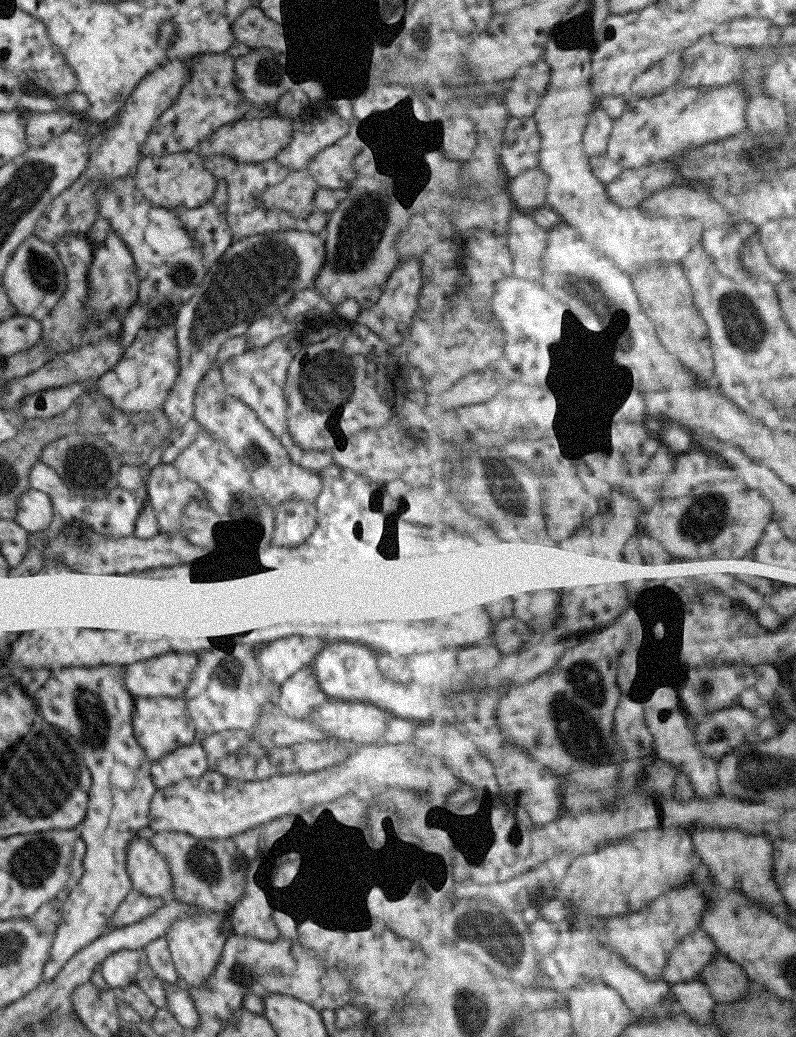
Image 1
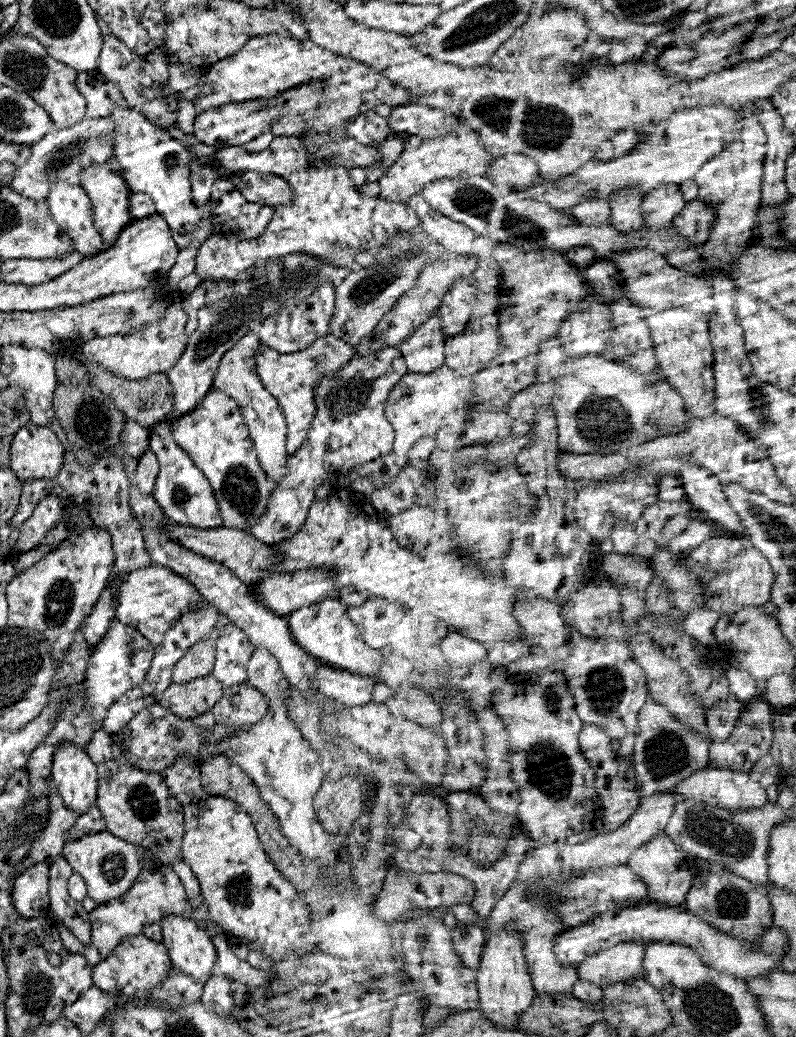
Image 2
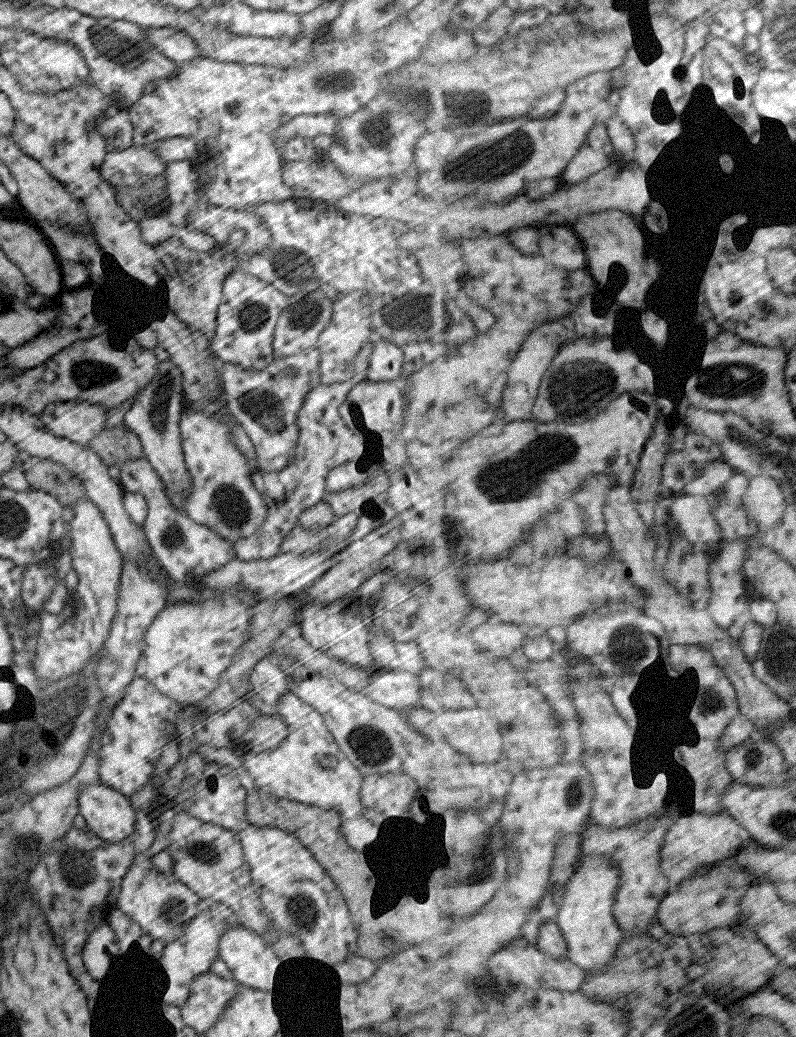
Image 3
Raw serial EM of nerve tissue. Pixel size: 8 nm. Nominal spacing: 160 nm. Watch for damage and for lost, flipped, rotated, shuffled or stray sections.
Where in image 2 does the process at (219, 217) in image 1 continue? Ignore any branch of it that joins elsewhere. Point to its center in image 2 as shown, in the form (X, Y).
(235, 217)

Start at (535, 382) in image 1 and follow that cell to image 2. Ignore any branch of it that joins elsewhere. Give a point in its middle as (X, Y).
(600, 406)

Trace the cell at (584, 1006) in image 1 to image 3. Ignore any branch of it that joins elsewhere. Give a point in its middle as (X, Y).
(588, 920)

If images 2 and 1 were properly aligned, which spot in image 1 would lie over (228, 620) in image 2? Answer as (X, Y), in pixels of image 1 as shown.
(252, 677)

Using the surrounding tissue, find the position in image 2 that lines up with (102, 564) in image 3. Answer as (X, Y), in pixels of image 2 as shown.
(99, 506)

